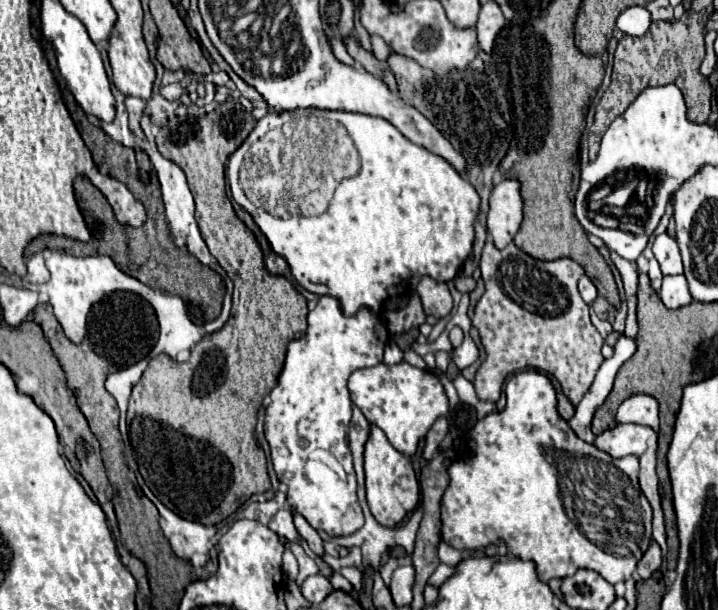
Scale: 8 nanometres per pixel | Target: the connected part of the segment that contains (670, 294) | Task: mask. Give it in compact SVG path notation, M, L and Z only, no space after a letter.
M682 274L680 276L666 276L662 290L660 290L660 300L670 310L688 306L692 302L692 298L690 298L690 292L688 292L686 278Z

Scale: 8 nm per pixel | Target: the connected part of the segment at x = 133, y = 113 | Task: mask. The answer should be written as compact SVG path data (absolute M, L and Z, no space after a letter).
M126 98L126 110L128 110L128 118L130 118L130 128L132 132L140 132L140 118L142 118L142 112L144 112L144 106L146 106L146 100L140 100L140 98Z

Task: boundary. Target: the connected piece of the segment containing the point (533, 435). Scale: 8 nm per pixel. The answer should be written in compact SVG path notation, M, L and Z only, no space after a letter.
M526 370L512 374L510 380L506 382L506 410L494 412L480 420L476 428L468 434L468 454L464 460L456 460L450 464L450 486L442 498L442 540L448 542L454 548L462 550L484 550L488 544L498 544L498 540L504 540L508 546L508 552L514 556L520 556L522 560L534 560L538 568L538 576L542 582L548 582L550 578L566 578L572 576L580 568L596 570L604 580L610 584L624 582L632 576L636 570L636 564L640 562L642 554L648 550L652 542L652 508L646 500L646 496L640 492L638 486L638 458L636 456L626 456L626 458L612 458L610 454L598 450L592 444L586 444L580 440L568 426L566 420L562 420L556 412L556 392L552 382L546 378L546 374L538 370Z

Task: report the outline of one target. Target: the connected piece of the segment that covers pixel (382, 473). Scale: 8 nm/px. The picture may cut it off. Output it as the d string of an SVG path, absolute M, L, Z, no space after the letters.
M370 424L370 436L364 444L364 474L366 474L366 496L370 512L382 526L394 528L410 510L416 508L420 500L420 488L410 458L398 452L388 442L384 432L374 424Z

